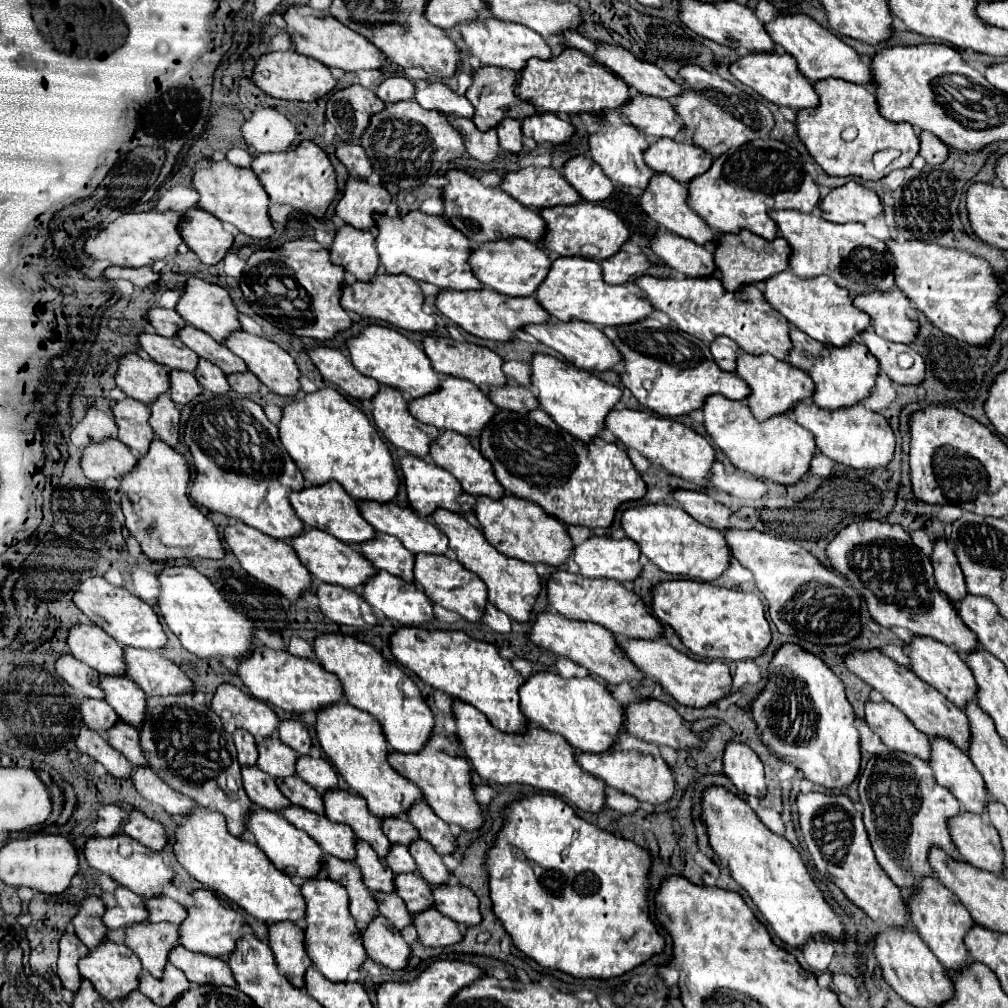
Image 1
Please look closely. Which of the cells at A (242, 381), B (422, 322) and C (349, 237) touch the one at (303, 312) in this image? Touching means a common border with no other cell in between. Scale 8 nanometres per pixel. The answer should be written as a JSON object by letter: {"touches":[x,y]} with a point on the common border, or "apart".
{"A":"apart","B":{"touches":[340,297]},"C":{"touches":[334,261]}}

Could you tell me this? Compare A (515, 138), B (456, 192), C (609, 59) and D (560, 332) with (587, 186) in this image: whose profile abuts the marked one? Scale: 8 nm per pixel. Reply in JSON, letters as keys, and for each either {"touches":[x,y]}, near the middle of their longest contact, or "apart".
{"A":"apart","B":"apart","C":"apart","D":"apart"}

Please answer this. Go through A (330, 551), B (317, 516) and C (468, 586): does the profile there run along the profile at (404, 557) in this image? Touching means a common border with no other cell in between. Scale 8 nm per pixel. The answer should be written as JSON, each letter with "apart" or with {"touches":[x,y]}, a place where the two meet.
{"A":{"touches":[366,557]},"B":{"touches":[367,540]},"C":{"touches":[413,568]}}

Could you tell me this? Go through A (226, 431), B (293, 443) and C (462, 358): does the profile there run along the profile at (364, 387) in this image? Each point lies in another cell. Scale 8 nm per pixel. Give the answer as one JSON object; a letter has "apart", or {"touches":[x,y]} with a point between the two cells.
{"A":"apart","B":{"touches":[338,389]},"C":"apart"}

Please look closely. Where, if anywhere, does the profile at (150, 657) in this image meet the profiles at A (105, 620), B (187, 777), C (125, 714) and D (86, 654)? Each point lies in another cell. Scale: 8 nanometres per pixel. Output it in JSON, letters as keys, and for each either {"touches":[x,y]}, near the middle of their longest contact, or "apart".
{"A":{"touches":[141,648]},"B":{"touches":[170,694]},"C":{"touches":[136,684]},"D":{"touches":[123,661]}}

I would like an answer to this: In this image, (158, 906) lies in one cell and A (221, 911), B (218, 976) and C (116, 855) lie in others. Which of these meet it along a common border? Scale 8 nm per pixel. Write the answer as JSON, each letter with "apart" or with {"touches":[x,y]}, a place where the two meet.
{"A":{"touches":[184,917]},"B":"apart","C":{"touches":[152,896]}}

